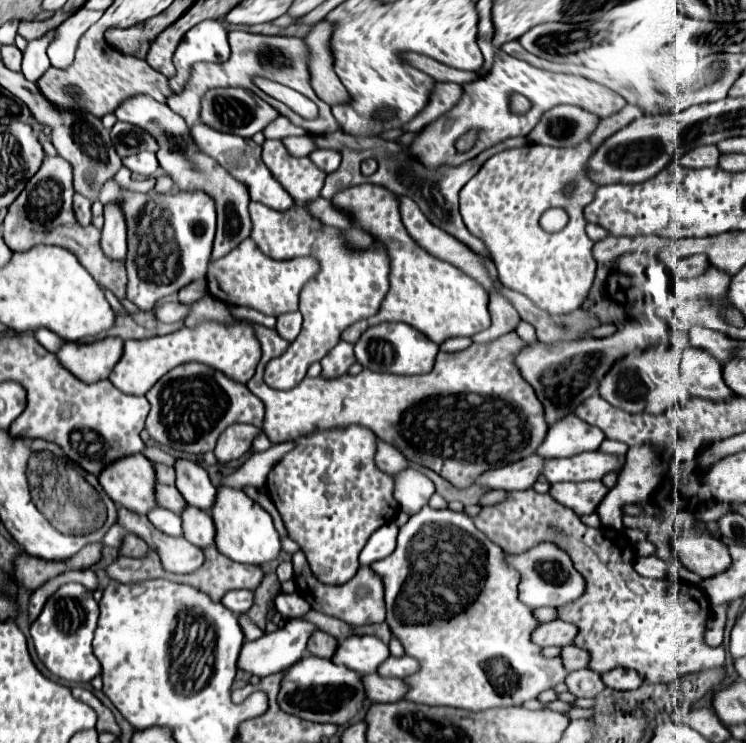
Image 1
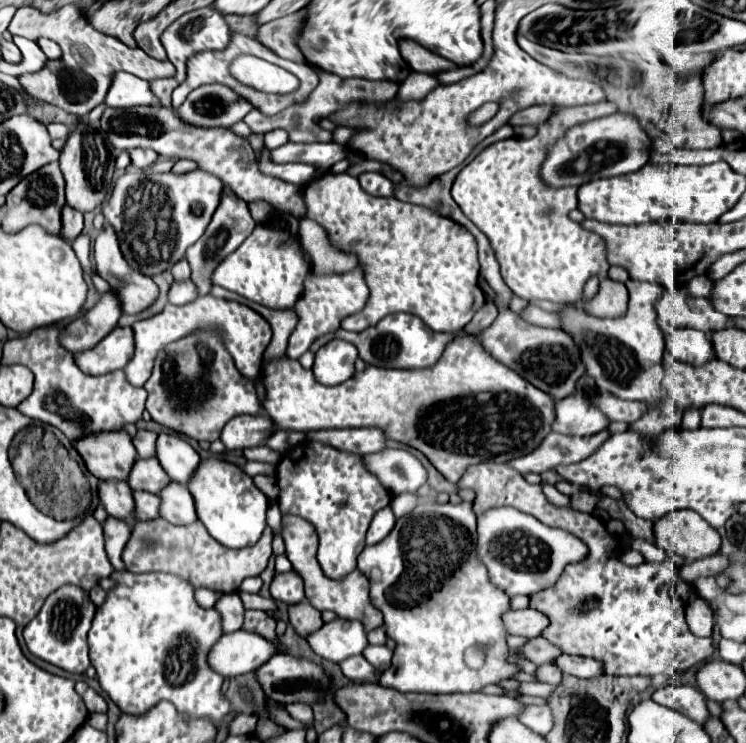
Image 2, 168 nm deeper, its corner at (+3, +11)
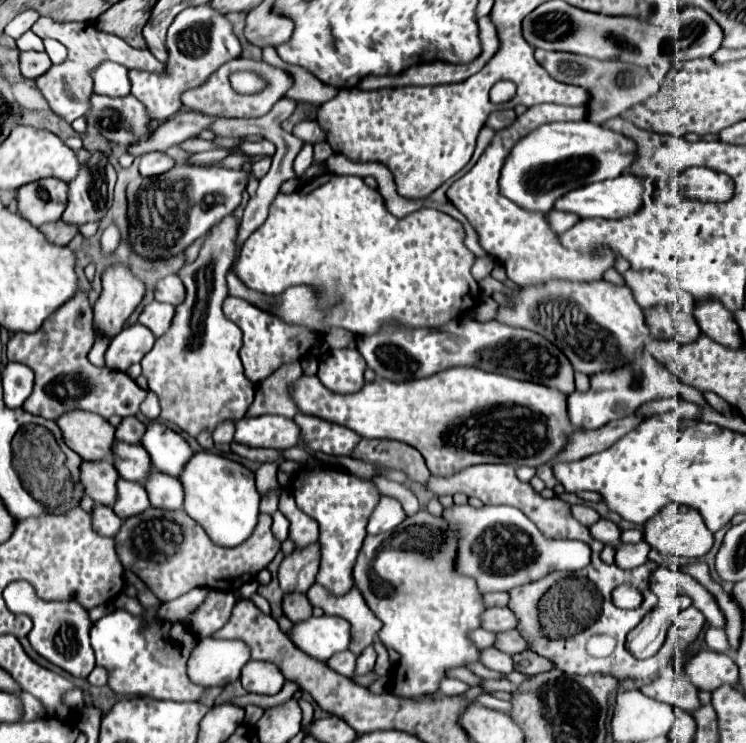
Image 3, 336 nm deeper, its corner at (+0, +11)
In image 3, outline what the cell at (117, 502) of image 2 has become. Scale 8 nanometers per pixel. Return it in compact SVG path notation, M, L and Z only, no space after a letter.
M82 462L82 484L86 488L86 494L102 506L114 506L118 498L118 482L120 474L116 472L112 462L100 462L100 464L90 464Z

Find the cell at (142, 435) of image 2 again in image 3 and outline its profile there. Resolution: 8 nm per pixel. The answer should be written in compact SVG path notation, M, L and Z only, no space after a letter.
M124 418L122 424L116 428L118 432L118 440L126 442L126 444L140 444L142 436L146 432L146 426L138 420L138 418Z

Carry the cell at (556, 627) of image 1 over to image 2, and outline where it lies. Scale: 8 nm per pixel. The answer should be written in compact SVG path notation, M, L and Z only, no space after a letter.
M523 608L523 610L507 610L507 616L503 616L503 624L507 628L507 634L535 638L543 632L543 628L549 626L549 620L547 616L543 616L533 608Z

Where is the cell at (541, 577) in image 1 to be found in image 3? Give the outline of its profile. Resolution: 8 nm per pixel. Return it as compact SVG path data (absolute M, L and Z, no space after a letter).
M452 506L444 510L450 524L462 528L462 544L458 546L458 572L474 576L482 594L508 592L514 586L536 582L556 570L582 570L590 564L590 546L578 540L546 538L536 524L514 506Z

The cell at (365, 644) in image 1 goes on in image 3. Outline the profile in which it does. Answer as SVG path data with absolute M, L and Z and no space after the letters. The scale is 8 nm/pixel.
M312 616L302 624L294 624L292 642L316 660L328 660L350 646L350 622L338 616Z

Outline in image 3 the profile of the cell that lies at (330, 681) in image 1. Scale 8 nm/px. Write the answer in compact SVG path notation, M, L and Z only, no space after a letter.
M250 660L250 664L246 664L246 670L242 670L240 674L240 682L246 692L278 694L286 680L276 664Z

